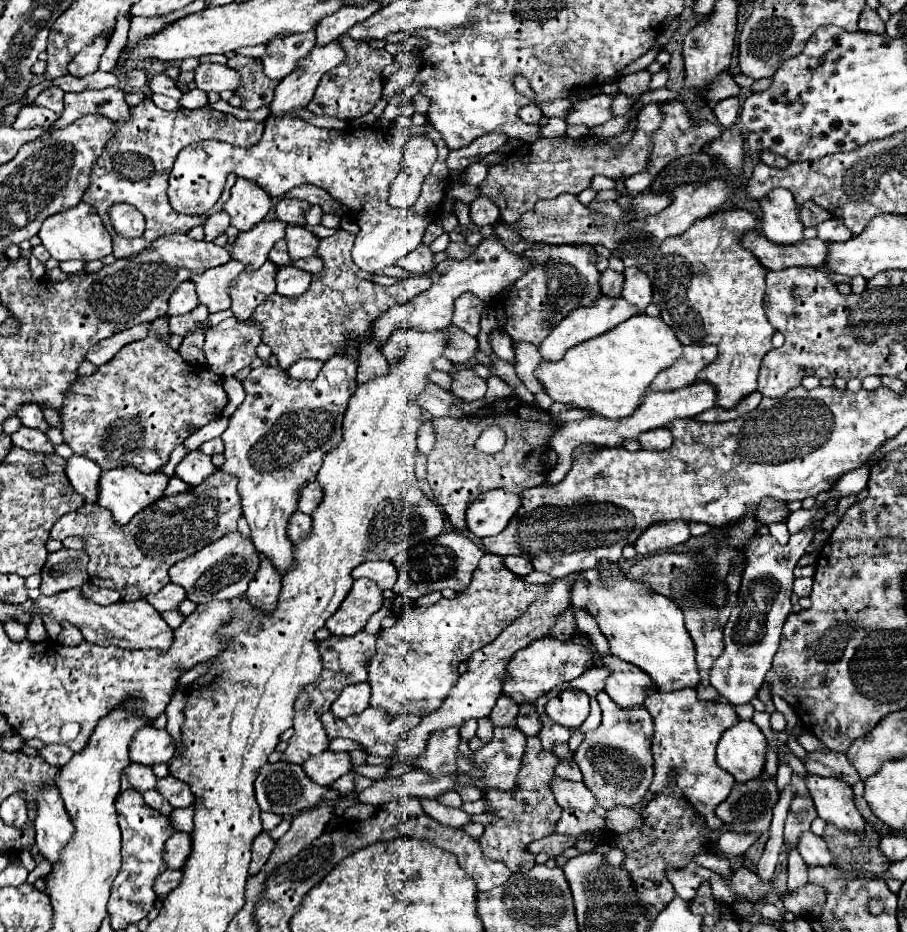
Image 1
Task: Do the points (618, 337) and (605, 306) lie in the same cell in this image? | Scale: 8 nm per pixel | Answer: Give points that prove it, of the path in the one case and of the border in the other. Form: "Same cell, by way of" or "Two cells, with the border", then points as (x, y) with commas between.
Two cells, with the border (579, 345), (584, 341), (588, 341), (588, 339), (603, 335), (606, 331), (614, 329), (616, 325), (620, 325), (620, 323), (627, 321), (638, 313)

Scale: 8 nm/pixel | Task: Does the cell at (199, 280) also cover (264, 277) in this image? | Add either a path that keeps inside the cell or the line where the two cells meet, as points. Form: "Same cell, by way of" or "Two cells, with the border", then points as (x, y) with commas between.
Two cells, with the border (230, 308), (231, 297), (229, 296), (228, 289), (231, 288), (231, 284), (240, 276), (240, 273), (243, 273), (246, 267)

